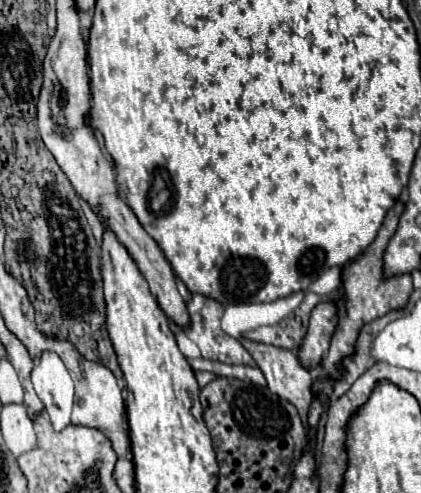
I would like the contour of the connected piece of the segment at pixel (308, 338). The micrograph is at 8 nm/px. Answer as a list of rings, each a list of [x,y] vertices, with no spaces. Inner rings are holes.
[[[321,302],[315,306],[307,334],[299,346],[299,362],[301,366],[317,366],[329,348],[331,334],[337,326],[337,308],[331,302]]]

